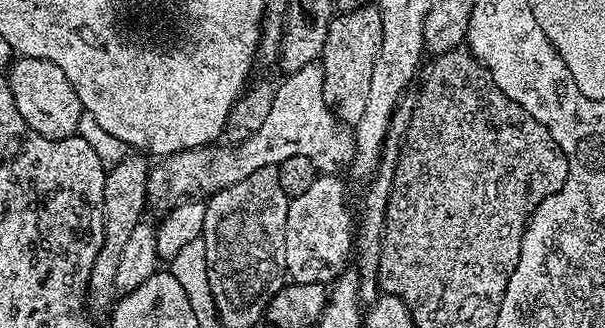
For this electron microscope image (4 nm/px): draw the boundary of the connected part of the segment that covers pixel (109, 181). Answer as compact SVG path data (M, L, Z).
M139 152L128 153L117 165L107 170L103 193L103 239L101 248L97 252L97 260L93 260L93 268L89 272L86 304L88 311L96 312L95 310L105 308L107 310L116 297L117 263L121 260L122 248L129 241L129 235L133 232L135 225L144 217L143 204L147 204L149 200L147 196L148 173L148 159Z

